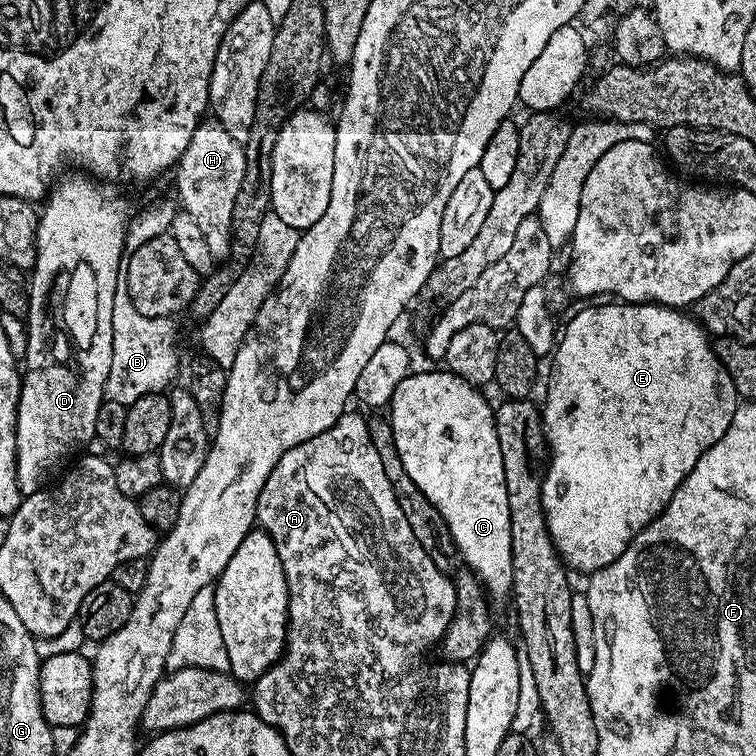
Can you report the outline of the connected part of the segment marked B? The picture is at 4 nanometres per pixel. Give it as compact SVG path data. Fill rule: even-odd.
M127 281L114 288L113 341L114 355L104 387L105 399L129 406L152 392L164 392L178 372L176 323L169 317L143 315L130 298Z

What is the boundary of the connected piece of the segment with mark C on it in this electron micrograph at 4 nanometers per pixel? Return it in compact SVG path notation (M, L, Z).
M441 370L442 372L416 372L413 371L406 378L402 378L402 382L398 382L398 386L392 395L390 405L390 419L392 429L394 430L394 442L398 446L398 458L402 458L402 466L406 470L406 474L410 474L410 478L414 482L414 486L418 486L418 490L422 490L422 494L426 494L426 498L430 498L430 502L438 510L438 514L442 514L442 518L446 522L446 526L450 530L450 534L456 543L456 550L461 561L464 560L467 567L479 578L481 584L484 585L485 592L493 601L500 600L509 595L512 590L512 547L510 546L510 502L506 494L506 478L503 477L502 451L499 446L498 434L495 432L495 418L493 416L493 405L488 405L484 401L484 396L477 385L466 381L460 376L449 370Z

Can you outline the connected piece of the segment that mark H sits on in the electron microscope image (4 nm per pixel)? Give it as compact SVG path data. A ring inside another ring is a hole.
M214 118L205 119L194 130L190 146L182 154L175 169L178 204L183 211L198 222L202 234L206 237L206 246L214 258L224 256L234 247L232 239L232 215L234 200L242 187L242 176L246 174L246 154L244 146L230 138L226 130Z

